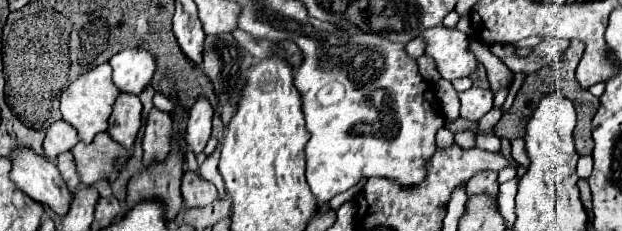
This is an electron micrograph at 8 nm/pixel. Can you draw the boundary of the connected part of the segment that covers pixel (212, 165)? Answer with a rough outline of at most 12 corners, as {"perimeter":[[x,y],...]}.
{"perimeter":[[219,148],[199,166],[205,180],[215,184],[219,198],[225,198],[221,174],[217,170]]}

